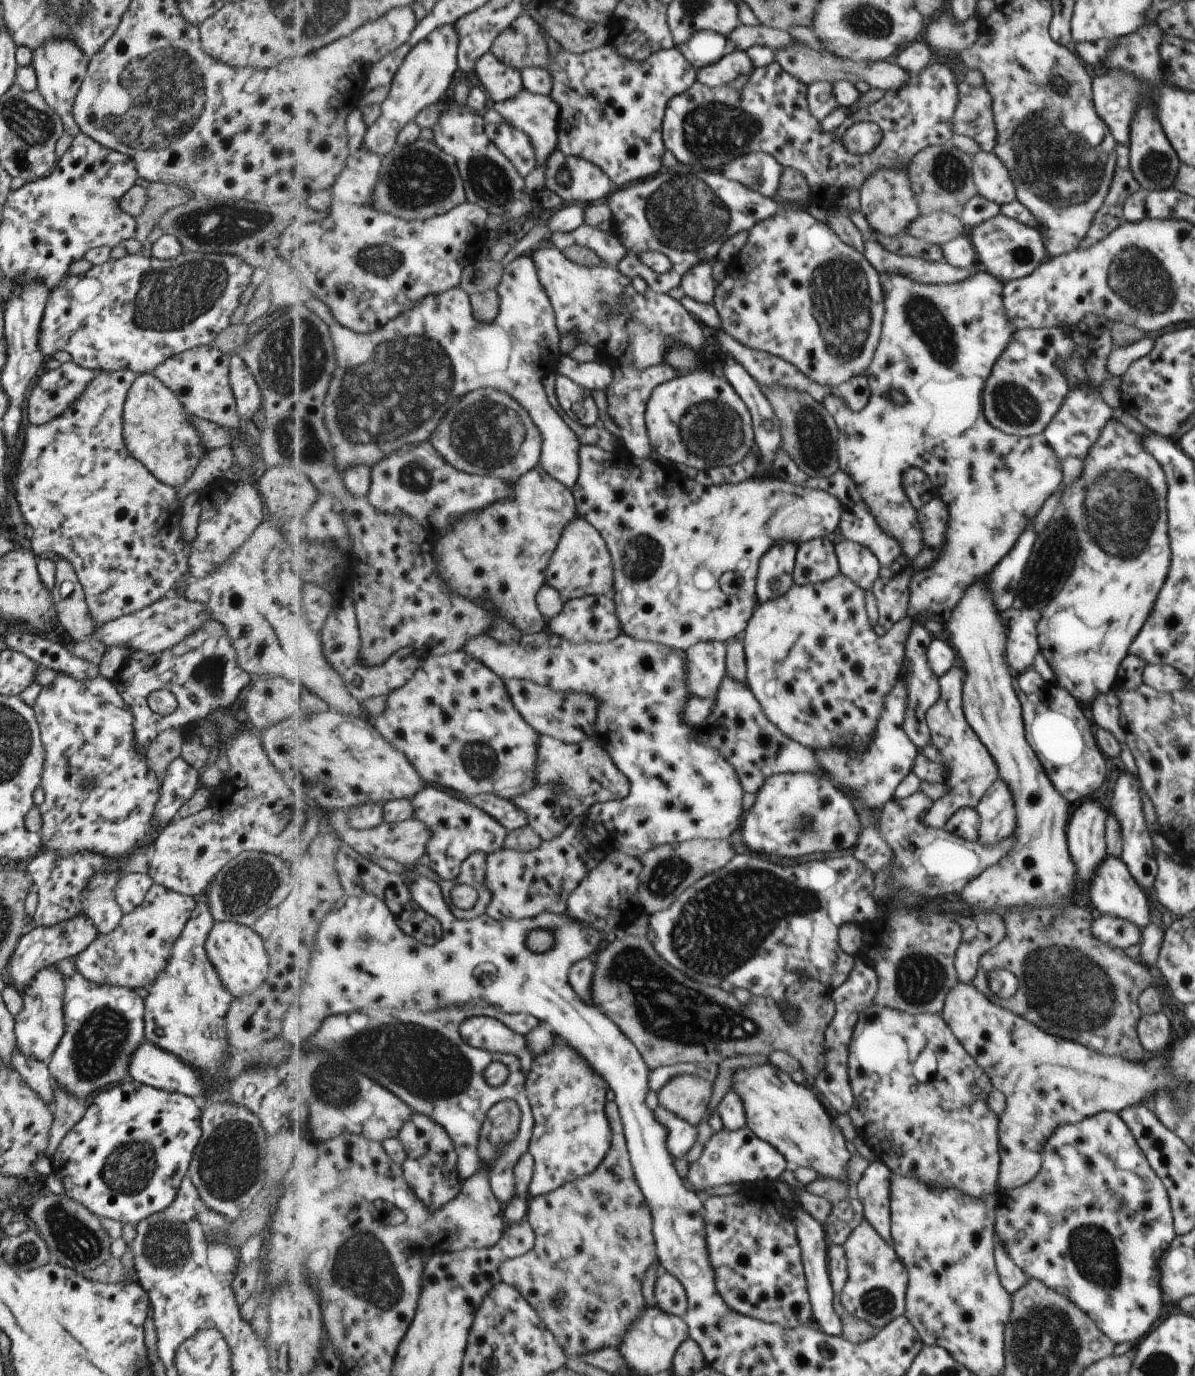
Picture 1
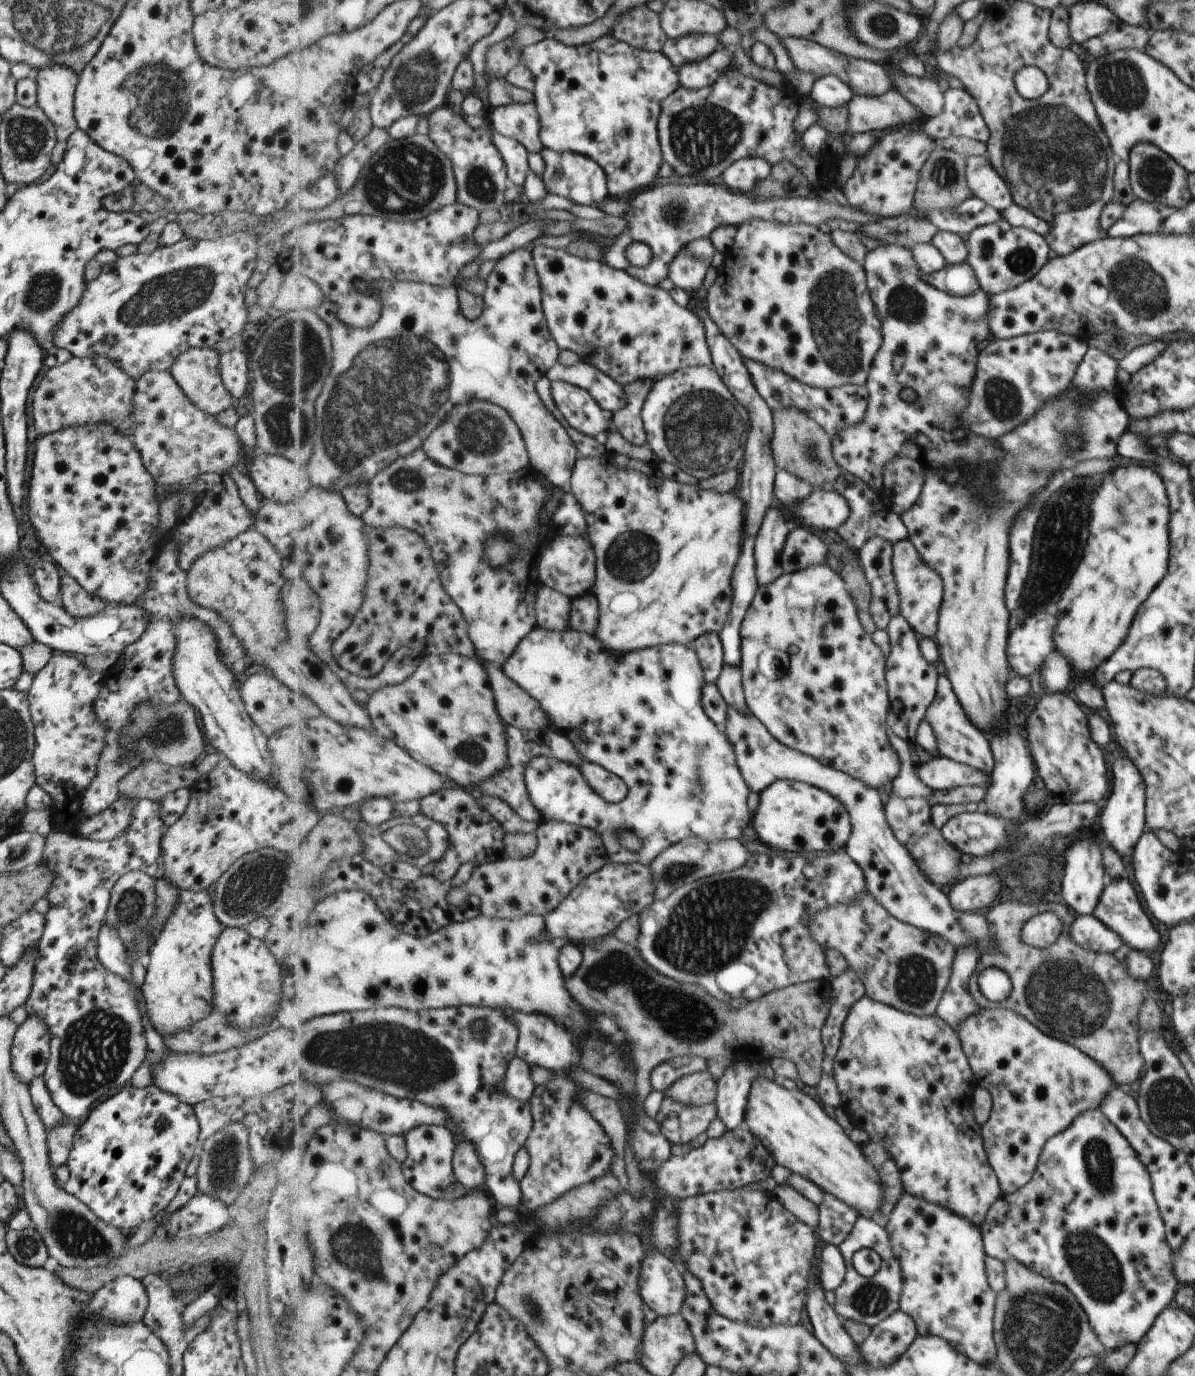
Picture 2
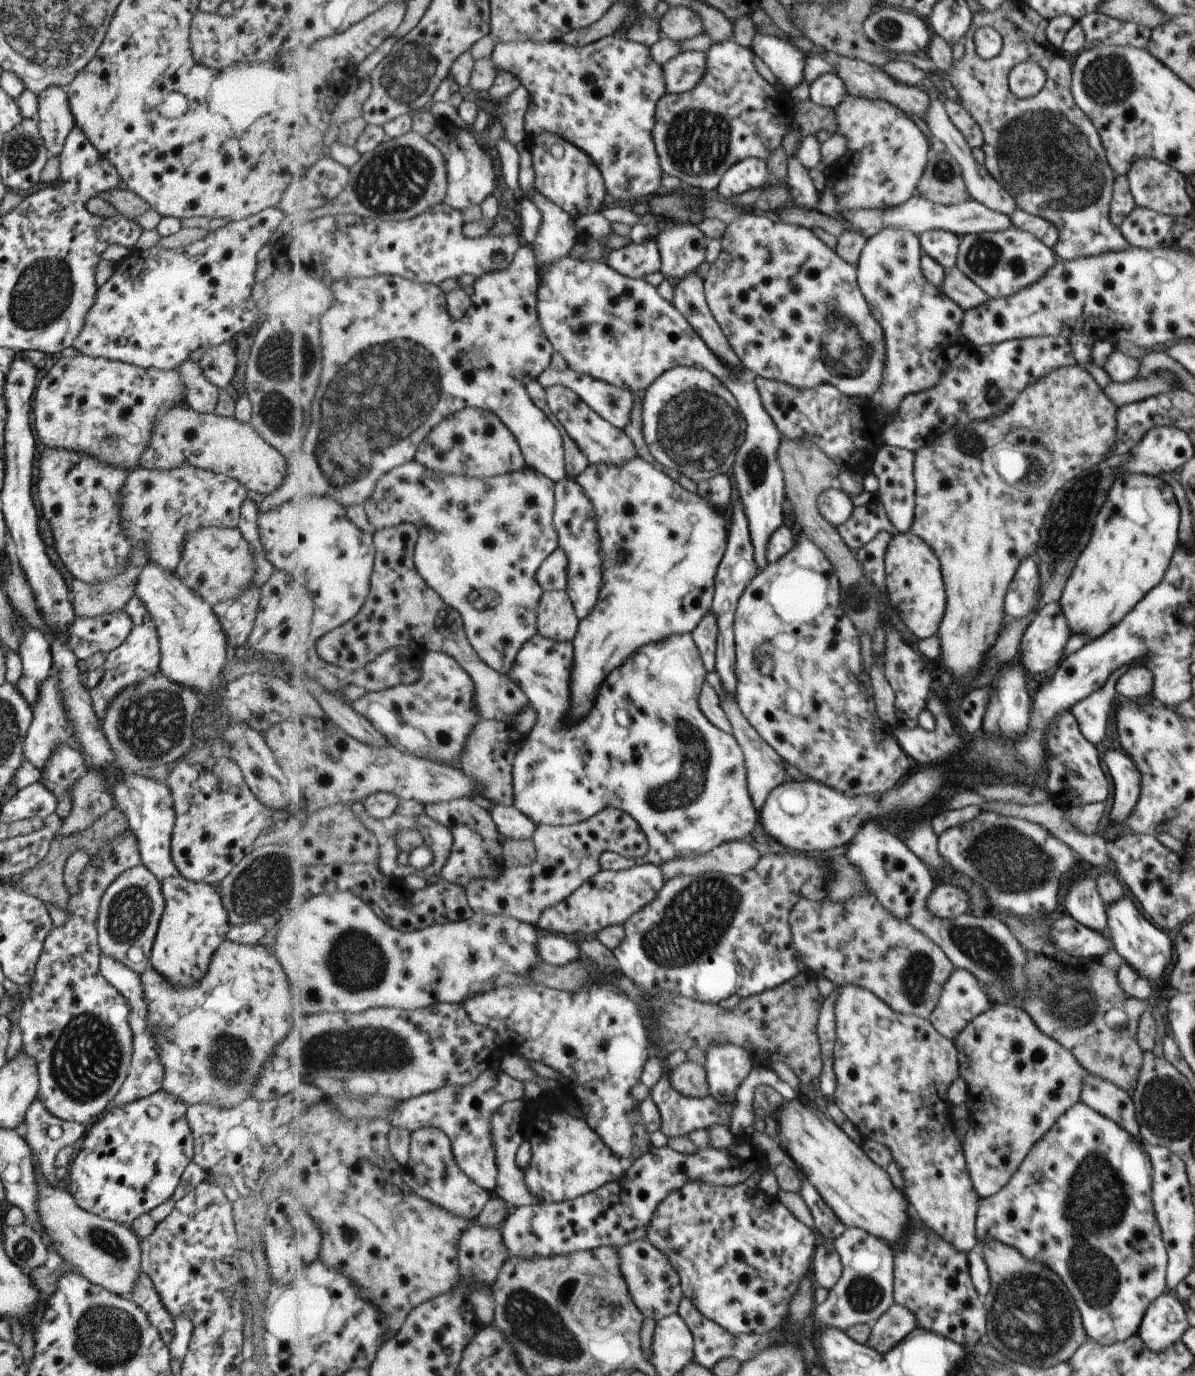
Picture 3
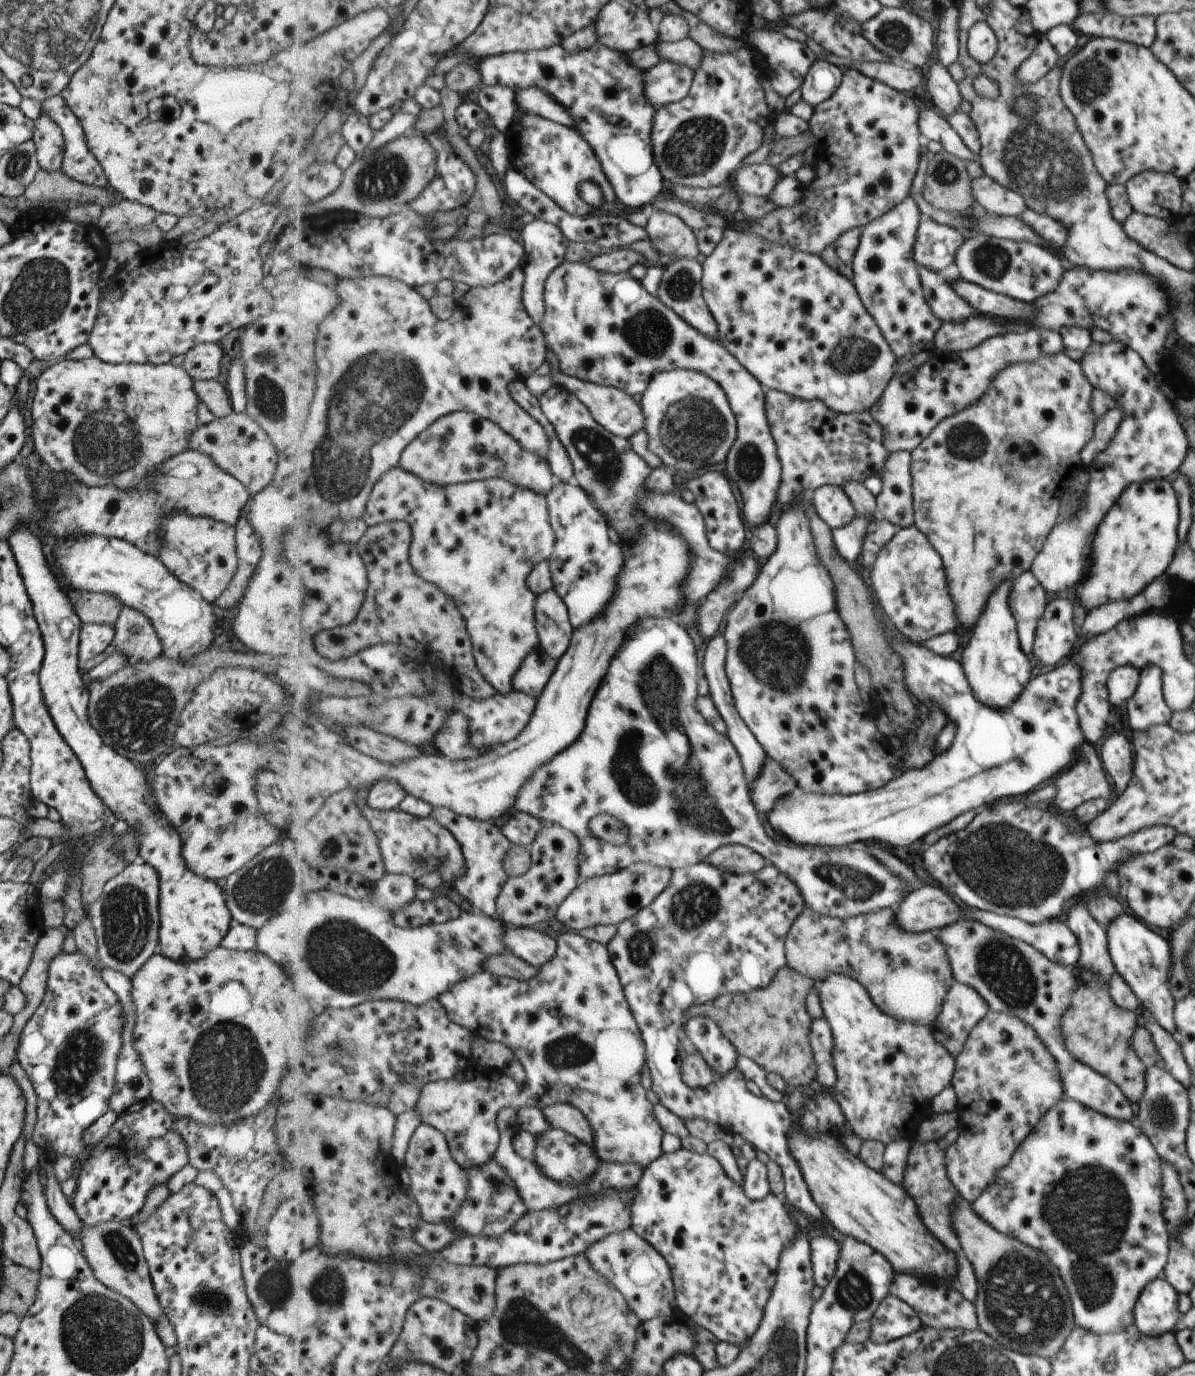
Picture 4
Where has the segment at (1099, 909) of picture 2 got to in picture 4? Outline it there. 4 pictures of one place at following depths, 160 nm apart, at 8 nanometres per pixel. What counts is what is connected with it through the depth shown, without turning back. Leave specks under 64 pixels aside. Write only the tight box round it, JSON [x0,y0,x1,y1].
[1105,911,1175,1036]

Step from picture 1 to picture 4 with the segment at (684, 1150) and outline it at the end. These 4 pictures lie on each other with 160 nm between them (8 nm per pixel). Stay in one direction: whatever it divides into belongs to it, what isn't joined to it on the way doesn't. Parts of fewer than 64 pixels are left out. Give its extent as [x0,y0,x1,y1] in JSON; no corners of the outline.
[608,861,826,1218]

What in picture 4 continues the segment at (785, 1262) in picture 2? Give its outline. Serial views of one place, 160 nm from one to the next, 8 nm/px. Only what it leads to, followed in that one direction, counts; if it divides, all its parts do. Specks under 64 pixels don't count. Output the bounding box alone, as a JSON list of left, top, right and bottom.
[632,1148,803,1348]

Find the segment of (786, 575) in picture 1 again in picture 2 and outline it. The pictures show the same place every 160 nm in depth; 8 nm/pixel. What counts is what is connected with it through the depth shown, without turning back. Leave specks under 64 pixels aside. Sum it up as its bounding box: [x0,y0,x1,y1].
[756,506,792,586]

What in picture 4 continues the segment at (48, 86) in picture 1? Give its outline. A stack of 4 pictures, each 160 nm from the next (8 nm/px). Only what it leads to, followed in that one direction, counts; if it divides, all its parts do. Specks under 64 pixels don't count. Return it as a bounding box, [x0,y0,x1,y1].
[32,111,63,171]

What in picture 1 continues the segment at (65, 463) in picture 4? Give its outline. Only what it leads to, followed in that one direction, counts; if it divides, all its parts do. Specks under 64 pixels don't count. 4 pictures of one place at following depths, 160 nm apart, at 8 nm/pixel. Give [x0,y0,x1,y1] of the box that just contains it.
[25,361,96,425]

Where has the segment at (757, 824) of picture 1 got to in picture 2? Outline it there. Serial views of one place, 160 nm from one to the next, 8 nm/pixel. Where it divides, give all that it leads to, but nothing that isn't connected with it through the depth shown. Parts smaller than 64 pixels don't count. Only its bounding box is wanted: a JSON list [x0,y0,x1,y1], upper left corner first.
[752,780,852,852]

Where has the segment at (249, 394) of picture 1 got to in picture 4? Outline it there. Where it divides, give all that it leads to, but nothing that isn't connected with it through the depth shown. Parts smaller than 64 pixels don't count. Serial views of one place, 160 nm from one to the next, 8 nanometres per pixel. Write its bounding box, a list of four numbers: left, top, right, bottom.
[181,343,223,381]

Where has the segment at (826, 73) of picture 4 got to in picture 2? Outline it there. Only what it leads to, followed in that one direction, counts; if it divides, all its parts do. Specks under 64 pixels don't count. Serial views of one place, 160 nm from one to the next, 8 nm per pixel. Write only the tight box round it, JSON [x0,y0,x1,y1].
[811,75,853,107]

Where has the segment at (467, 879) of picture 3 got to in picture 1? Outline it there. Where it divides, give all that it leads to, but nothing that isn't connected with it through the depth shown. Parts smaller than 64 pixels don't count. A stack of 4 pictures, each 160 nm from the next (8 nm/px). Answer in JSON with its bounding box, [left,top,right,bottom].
[409,784,509,882]

